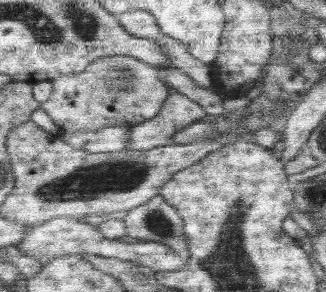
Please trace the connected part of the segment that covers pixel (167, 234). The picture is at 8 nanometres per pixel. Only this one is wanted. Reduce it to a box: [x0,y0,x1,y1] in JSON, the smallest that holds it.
[123,194,189,259]

